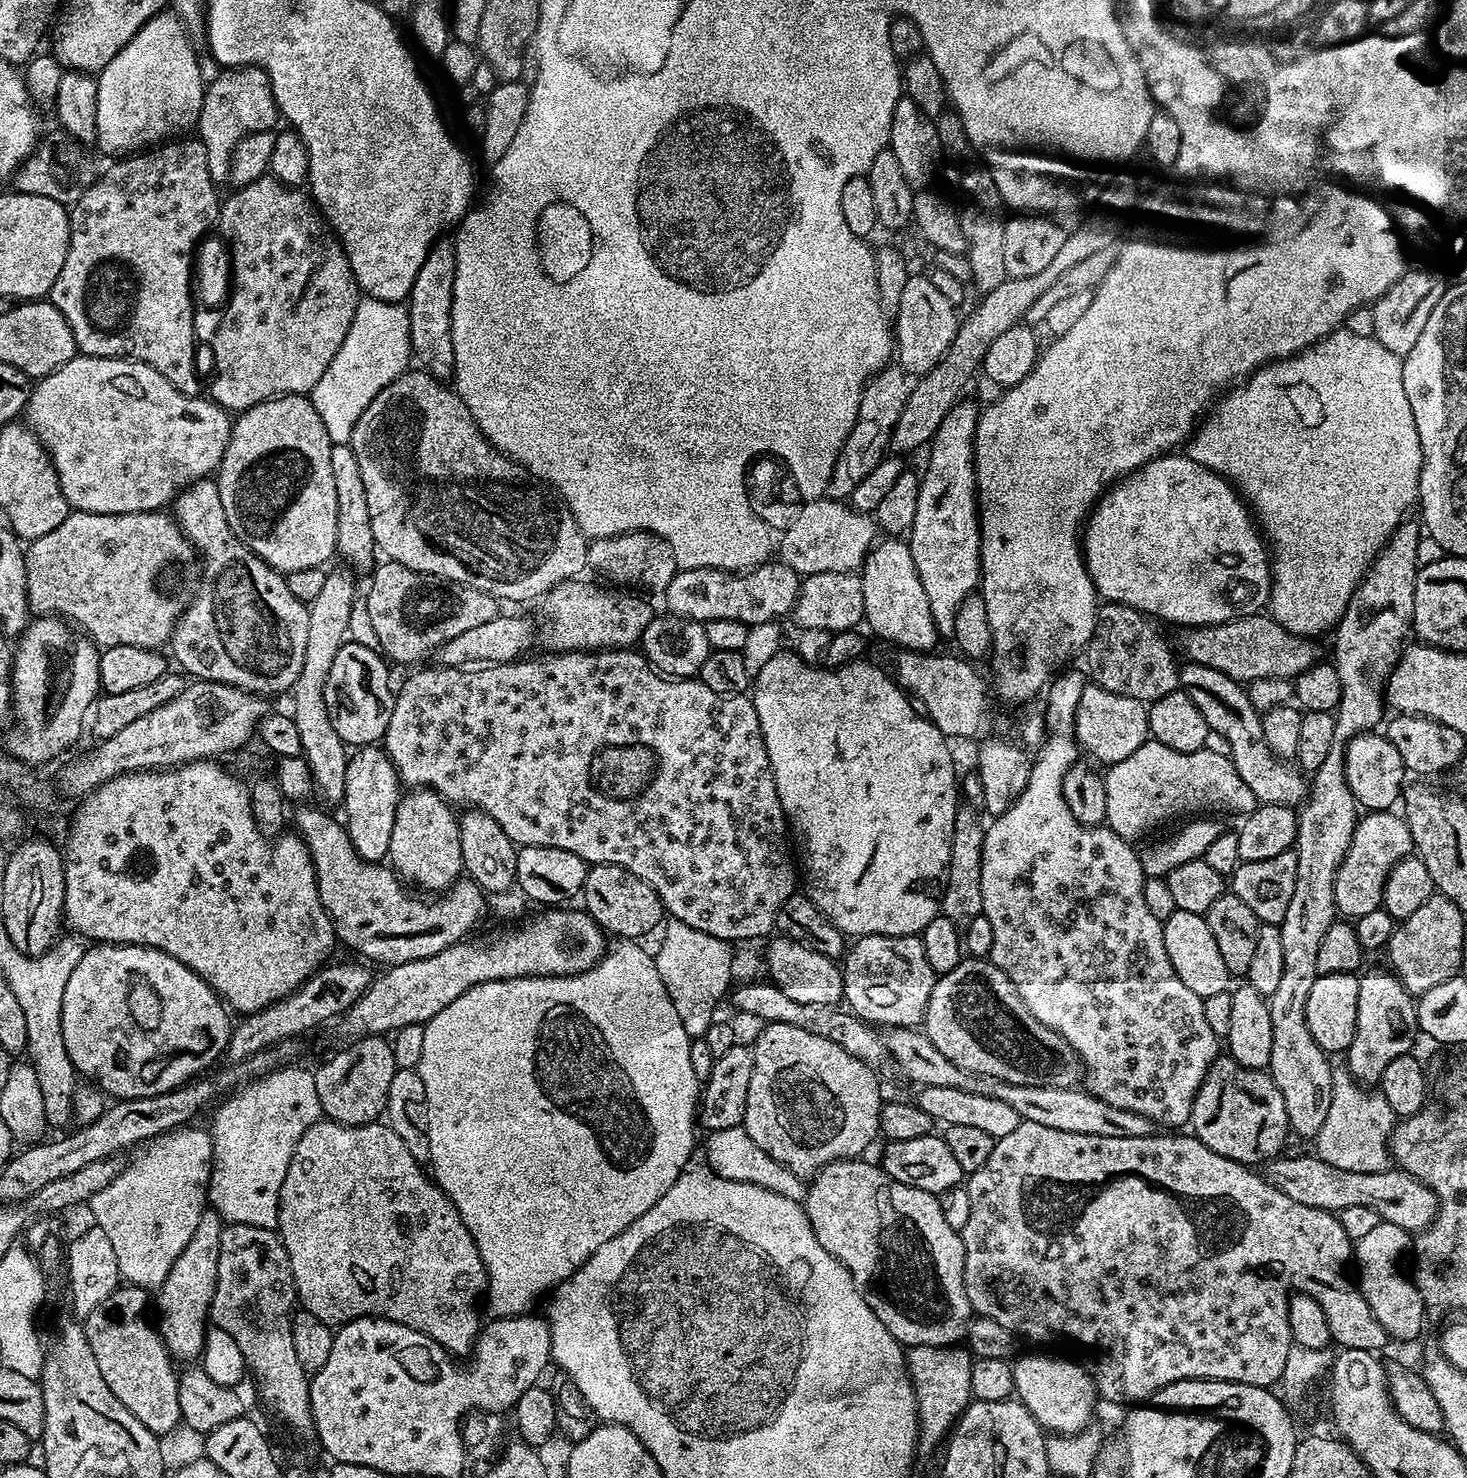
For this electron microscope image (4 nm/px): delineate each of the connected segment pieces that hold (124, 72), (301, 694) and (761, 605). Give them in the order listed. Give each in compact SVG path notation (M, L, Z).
M171 11L159 12L96 76L98 86L98 104L96 106L96 138L98 146L108 158L127 158L141 150L151 149L169 138L179 137L187 128L195 129L200 119L206 79L200 73L200 64L196 61L196 52L188 41L189 29L185 28L180 17Z
M331 572L325 575L322 590L314 598L308 610L310 630L306 630L306 658L302 670L296 679L296 685L290 690L292 709L290 715L294 726L298 726L298 738L302 738L302 755L308 764L310 774L316 783L319 799L329 800L339 805L344 799L346 786L346 766L350 755L344 740L338 738L334 726L330 726L326 714L326 678L330 678L330 666L334 654L346 642L344 636L352 624L352 603L356 600L356 588L344 572Z
M783 562L765 563L743 574L719 572L716 568L686 568L676 576L662 593L664 604L679 620L707 622L729 620L749 626L768 626L787 617L796 606L802 578Z

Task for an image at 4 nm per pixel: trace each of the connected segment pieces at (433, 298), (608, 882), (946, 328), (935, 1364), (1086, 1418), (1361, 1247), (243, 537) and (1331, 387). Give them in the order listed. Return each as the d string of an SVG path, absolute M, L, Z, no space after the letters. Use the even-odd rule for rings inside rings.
M441 238L432 245L426 262L414 278L406 307L410 318L410 342L415 359L420 359L419 367L435 380L448 382L453 379L454 338L452 337L452 303L454 302L454 270L456 269L456 249L453 241Z
M593 864L586 874L582 893L583 911L594 918L594 922L605 933L616 938L641 938L661 927L666 913L663 902L658 898L654 886L642 882L638 874L630 874L622 866L613 864Z
M909 275L898 310L894 313L894 352L904 372L919 378L927 374L943 357L954 340L958 323L957 305L946 298L927 275Z
M912 1346L907 1349L908 1376L912 1380L912 1388L916 1392L916 1419L918 1421L918 1448L921 1453L932 1452L945 1443L946 1437L956 1426L956 1421L972 1403L970 1390L970 1374L974 1356L967 1347L949 1346L947 1348L927 1348Z
M1036 1351L1040 1352L1032 1352L1012 1364L1015 1395L1020 1403L1028 1407L1041 1428L1056 1434L1081 1432L1093 1423L1092 1407L1098 1401L1096 1382L1091 1371L1083 1363L1075 1364L1064 1356L1047 1356L1044 1353L1047 1351Z
M1381 1221L1354 1246L1354 1260L1359 1268L1358 1287L1382 1328L1391 1339L1412 1340L1422 1330L1426 1313L1424 1299L1415 1281L1406 1274L1410 1262L1412 1236L1400 1226Z
M307 395L302 396L275 396L273 400L267 400L261 404L250 406L245 412L239 413L232 420L232 433L226 442L226 450L222 454L220 467L214 473L214 483L218 490L218 498L222 498L222 510L226 514L226 522L230 530L254 553L259 560L281 574L289 574L300 570L310 570L327 565L331 556L337 555L336 534L338 500L334 494L334 476L330 470L330 454L332 453L332 439L326 434L326 428L322 426L322 418L318 418L318 410L314 410L311 399Z
M1337 330L1302 353L1290 356L1287 360L1265 364L1239 386L1233 387L1207 413L1206 419L1197 427L1186 445L1188 459L1223 477L1240 493L1247 507L1254 513L1255 523L1270 549L1272 561L1270 615L1294 636L1320 638L1323 632L1331 633L1339 625L1344 611L1356 594L1356 588L1368 575L1376 557L1395 536L1397 528L1405 523L1407 516L1404 515L1412 507L1412 511L1417 507L1420 498L1420 471L1424 468L1424 459L1418 426L1414 426L1414 413L1410 410L1406 390L1402 390L1403 365L1403 359L1390 354L1390 350L1386 350L1386 346L1382 346L1382 342L1378 342L1374 336L1362 337L1350 334L1347 330Z

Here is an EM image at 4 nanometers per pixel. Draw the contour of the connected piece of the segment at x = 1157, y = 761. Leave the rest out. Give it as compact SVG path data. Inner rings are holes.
M1148 739L1145 744L1122 762L1113 764L1104 776L1106 786L1106 806L1108 807L1107 827L1118 833L1123 840L1136 842L1139 836L1155 830L1159 824L1180 816L1184 811L1188 814L1216 814L1212 812L1240 812L1247 814L1258 806L1250 786L1242 782L1242 774L1232 764L1231 755L1211 752L1205 746L1196 752L1179 752L1170 750L1170 746L1162 746L1162 742Z

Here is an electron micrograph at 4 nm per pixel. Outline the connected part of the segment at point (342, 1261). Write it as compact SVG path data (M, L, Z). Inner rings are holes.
M322 1118L316 1124L310 1125L306 1134L298 1142L298 1146L292 1155L290 1166L286 1170L286 1182L280 1187L280 1198L276 1210L276 1222L278 1235L284 1241L284 1249L290 1258L292 1277L296 1283L296 1294L303 1311L314 1314L324 1324L339 1326L349 1324L351 1320L361 1320L363 1316L378 1316L382 1320L393 1320L402 1326L410 1326L438 1342L446 1351L460 1358L473 1351L476 1338L480 1334L482 1319L480 1312L476 1309L476 1295L483 1293L488 1287L488 1275L484 1269L482 1258L478 1254L478 1246L474 1246L474 1238L466 1226L454 1202L440 1189L435 1180L427 1171L422 1169L421 1161L406 1150L406 1142L394 1134L387 1123L377 1122L375 1124L339 1124L333 1120Z

